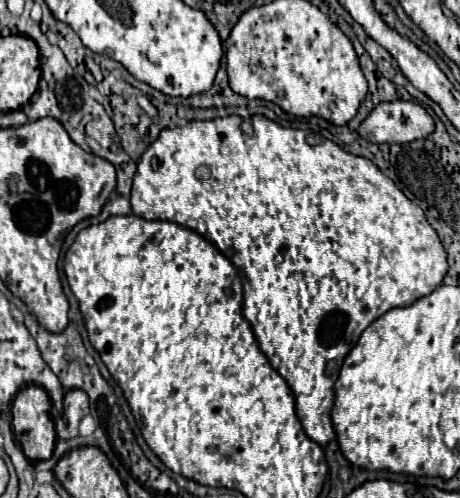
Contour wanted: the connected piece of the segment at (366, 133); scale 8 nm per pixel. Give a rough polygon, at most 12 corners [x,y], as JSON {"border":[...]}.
{"border":[[382,102],[358,126],[374,144],[428,136],[418,102]]}

